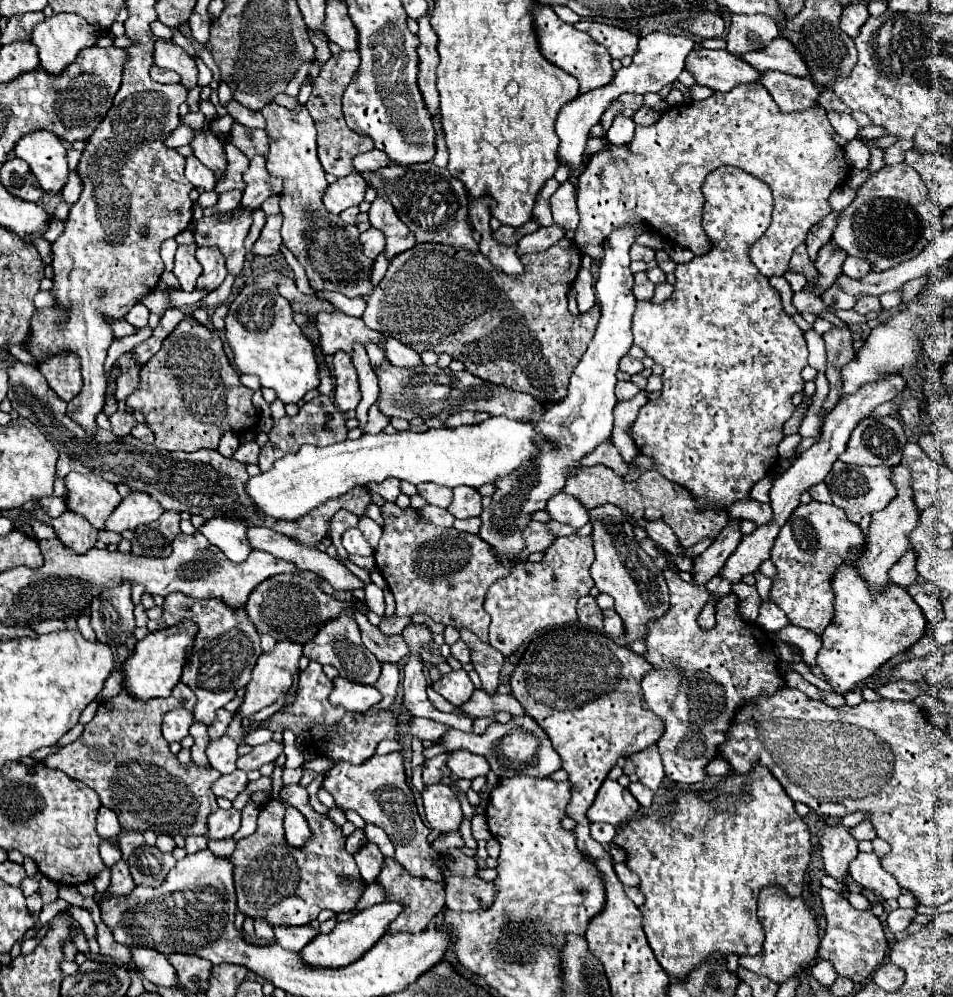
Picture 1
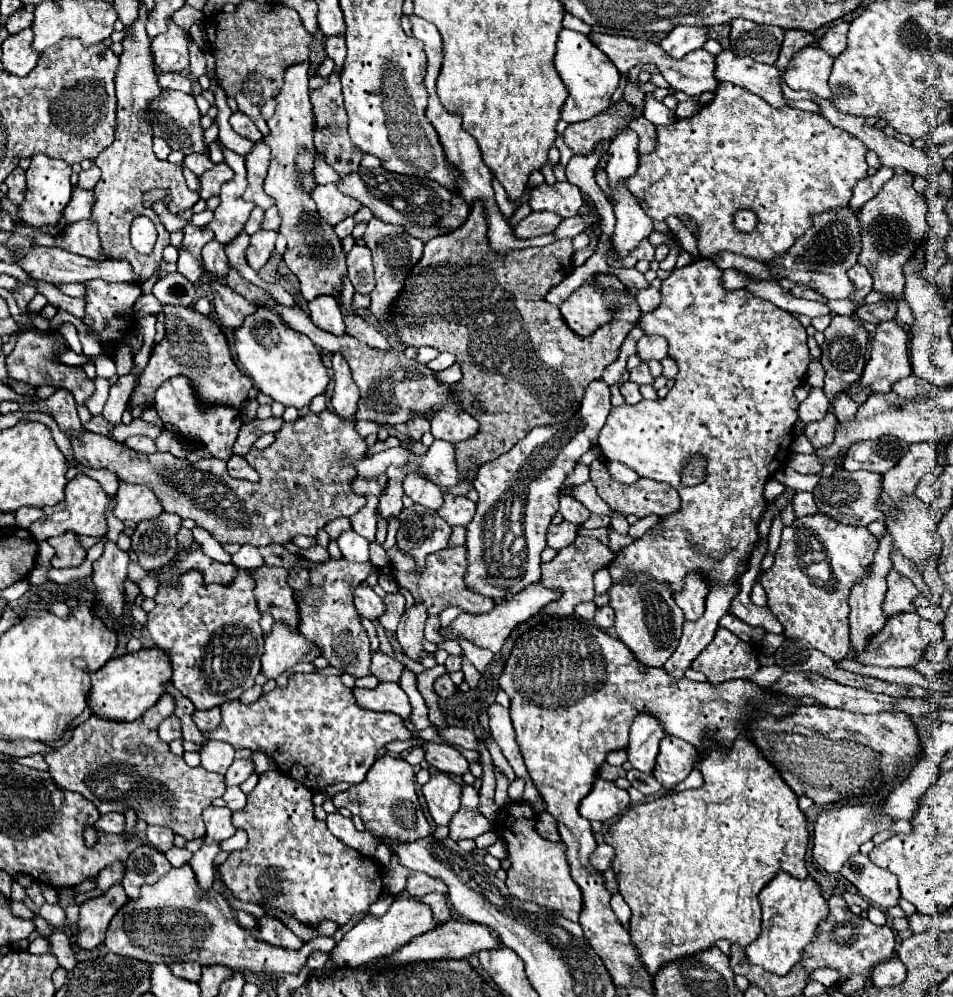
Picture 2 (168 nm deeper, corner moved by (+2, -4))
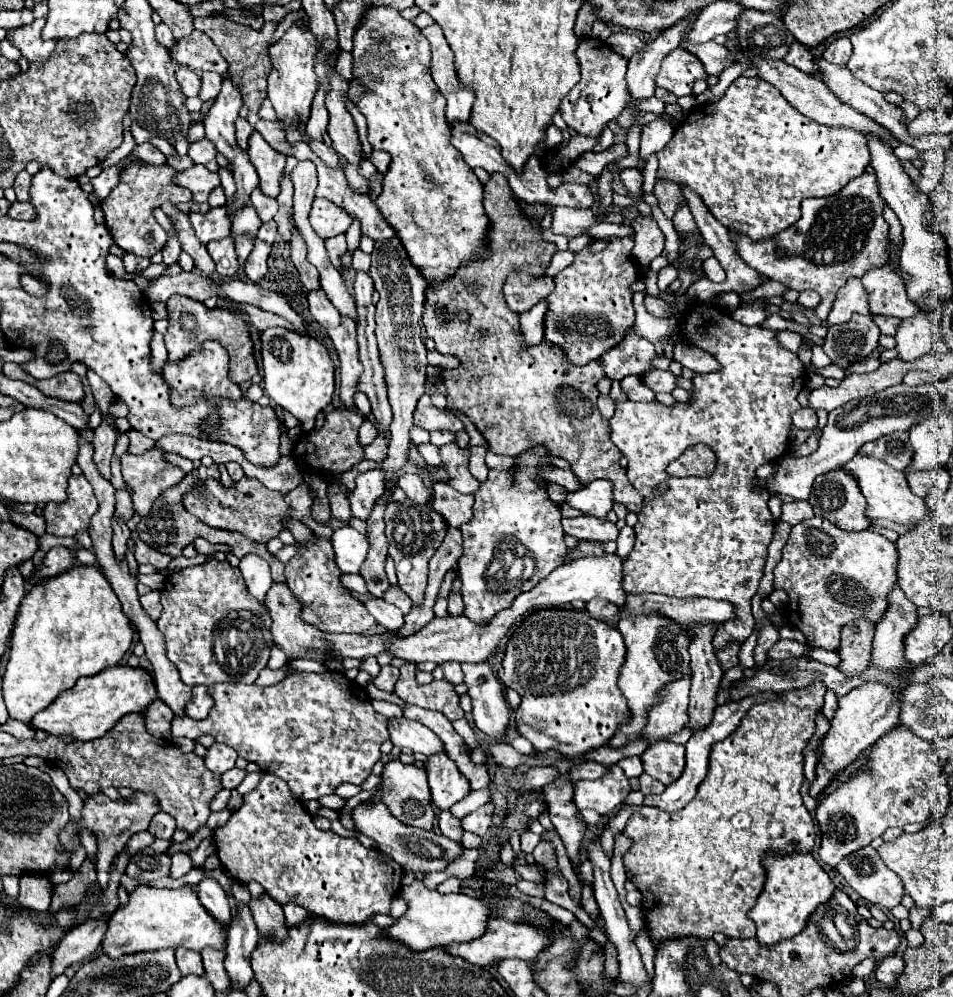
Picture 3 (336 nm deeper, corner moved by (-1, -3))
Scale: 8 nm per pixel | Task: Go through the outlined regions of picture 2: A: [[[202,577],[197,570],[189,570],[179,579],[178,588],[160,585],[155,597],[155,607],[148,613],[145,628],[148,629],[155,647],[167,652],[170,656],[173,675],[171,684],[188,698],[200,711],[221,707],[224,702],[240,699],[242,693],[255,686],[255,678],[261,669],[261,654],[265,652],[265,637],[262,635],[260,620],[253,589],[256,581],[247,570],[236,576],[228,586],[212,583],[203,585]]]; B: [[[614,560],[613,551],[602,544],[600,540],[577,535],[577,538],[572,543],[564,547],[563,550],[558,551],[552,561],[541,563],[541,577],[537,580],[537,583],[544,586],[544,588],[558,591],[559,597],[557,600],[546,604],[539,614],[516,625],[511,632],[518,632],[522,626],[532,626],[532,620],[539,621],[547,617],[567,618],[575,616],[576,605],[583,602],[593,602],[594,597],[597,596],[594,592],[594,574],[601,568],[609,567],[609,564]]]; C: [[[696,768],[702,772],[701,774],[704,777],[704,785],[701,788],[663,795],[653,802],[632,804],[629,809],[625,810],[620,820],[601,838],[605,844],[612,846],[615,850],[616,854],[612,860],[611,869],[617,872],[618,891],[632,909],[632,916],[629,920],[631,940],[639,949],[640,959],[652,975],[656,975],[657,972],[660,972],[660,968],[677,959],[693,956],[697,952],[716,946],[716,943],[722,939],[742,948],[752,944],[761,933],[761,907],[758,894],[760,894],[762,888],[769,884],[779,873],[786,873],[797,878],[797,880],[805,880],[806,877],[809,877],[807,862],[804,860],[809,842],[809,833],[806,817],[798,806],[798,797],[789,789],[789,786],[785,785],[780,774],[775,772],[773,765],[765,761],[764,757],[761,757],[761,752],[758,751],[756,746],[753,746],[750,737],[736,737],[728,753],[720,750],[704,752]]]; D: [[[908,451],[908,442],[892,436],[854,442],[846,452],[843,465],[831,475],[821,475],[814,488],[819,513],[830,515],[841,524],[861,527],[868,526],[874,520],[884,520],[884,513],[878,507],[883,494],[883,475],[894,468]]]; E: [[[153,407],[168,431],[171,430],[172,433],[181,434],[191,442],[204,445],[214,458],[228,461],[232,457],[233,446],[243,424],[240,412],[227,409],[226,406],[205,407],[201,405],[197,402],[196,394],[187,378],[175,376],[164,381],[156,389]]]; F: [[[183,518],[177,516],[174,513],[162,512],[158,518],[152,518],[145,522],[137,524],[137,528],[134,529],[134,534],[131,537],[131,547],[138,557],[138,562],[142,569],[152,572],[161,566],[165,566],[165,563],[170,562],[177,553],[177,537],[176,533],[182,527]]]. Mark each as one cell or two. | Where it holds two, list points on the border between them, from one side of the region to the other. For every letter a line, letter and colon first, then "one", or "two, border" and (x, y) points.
A: one
B: one
C: one
D: two, border (842, 466), (848, 470), (865, 469), (882, 475)
E: one
F: one

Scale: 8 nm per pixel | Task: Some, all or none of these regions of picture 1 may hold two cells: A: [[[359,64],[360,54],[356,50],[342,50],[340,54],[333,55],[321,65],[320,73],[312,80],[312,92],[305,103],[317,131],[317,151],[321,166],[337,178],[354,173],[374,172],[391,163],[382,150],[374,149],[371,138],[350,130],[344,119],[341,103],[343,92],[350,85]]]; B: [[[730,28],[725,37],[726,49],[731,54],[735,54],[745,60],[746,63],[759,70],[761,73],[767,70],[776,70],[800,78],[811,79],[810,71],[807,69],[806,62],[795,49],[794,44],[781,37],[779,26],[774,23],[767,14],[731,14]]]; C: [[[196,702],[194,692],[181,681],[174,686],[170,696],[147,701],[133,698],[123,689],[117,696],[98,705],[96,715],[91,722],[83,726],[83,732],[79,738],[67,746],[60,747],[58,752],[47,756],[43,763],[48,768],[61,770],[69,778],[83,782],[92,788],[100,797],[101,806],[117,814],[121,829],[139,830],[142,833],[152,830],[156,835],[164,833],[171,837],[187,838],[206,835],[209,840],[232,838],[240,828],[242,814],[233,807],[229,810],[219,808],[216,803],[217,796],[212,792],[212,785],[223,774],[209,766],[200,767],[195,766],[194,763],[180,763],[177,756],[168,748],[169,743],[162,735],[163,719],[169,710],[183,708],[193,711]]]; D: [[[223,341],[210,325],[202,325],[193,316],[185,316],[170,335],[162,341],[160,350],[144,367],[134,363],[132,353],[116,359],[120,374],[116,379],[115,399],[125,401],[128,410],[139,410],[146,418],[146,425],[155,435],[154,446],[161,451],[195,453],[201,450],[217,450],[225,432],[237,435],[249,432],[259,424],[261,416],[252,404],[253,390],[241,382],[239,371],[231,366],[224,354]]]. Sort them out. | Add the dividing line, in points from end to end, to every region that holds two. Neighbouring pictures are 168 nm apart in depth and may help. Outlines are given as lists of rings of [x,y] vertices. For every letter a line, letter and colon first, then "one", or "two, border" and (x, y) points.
A: two, border (373, 149), (359, 153), (352, 160), (352, 165), (357, 172)
B: two, border (780, 37), (776, 37), (762, 49), (747, 51), (738, 55)
C: two, border (218, 808), (206, 819), (206, 834)
D: two, border (141, 367), (137, 388), (125, 400)

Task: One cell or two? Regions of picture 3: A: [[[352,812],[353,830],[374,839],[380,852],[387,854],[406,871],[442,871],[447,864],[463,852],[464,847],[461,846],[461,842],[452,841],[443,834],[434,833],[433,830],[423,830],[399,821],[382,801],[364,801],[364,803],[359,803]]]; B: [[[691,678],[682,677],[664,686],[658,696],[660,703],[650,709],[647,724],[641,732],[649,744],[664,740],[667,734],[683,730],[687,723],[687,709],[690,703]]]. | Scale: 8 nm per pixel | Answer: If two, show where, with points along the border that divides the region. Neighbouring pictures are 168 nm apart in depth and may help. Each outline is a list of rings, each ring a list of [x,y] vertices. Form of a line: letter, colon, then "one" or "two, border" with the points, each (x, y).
A: one
B: one

